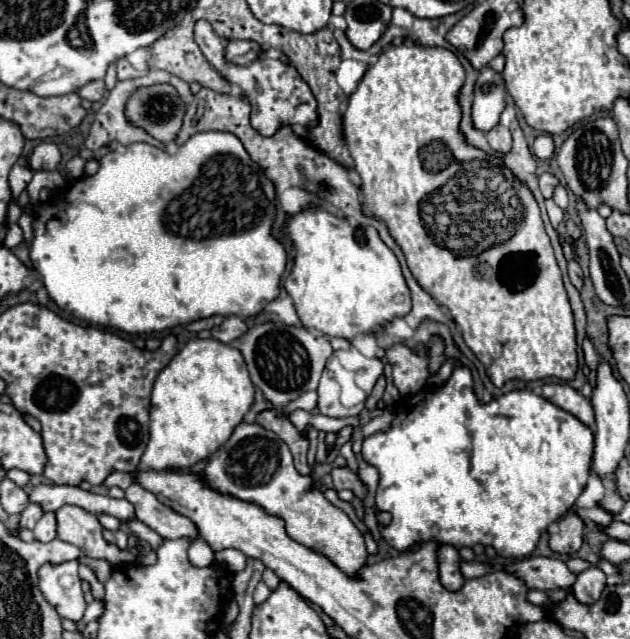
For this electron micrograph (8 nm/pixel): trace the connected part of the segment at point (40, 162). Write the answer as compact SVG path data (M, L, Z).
M40 142L32 156L30 156L30 168L36 170L54 170L60 162L60 150L54 142Z

